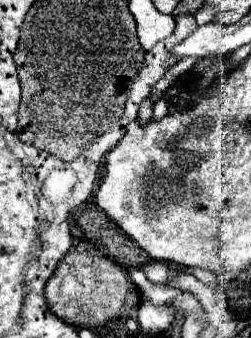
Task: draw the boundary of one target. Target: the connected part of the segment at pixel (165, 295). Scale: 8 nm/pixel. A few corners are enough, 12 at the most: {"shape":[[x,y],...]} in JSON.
{"shape":[[139,268],[128,273],[141,294],[164,305],[179,289],[150,282]]}

